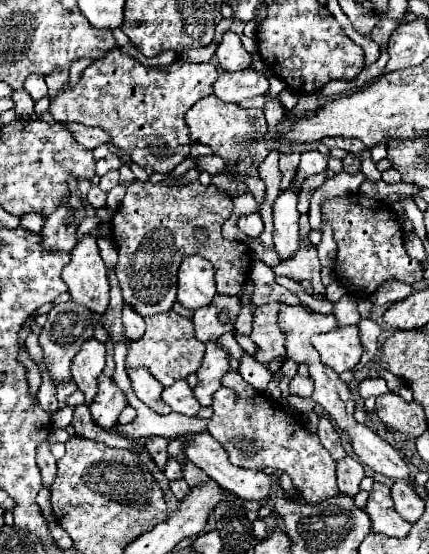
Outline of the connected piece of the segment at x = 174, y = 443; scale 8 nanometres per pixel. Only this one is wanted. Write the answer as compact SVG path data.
M173 438L171 442L169 442L169 446L167 446L167 454L169 454L169 460L171 458L175 458L181 466L185 466L185 462L187 462L187 456L185 456L185 452L183 452L183 438Z

